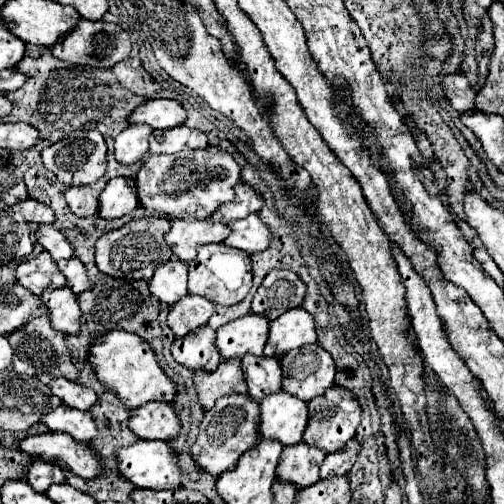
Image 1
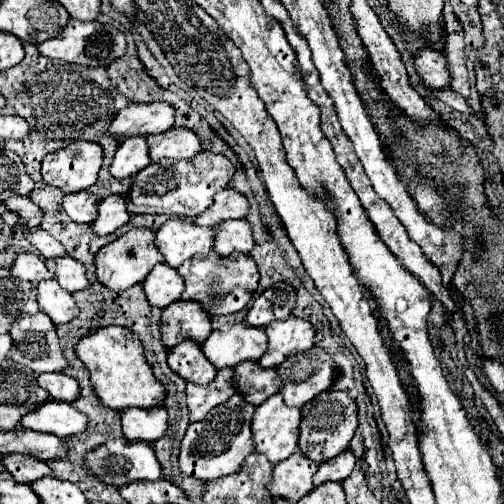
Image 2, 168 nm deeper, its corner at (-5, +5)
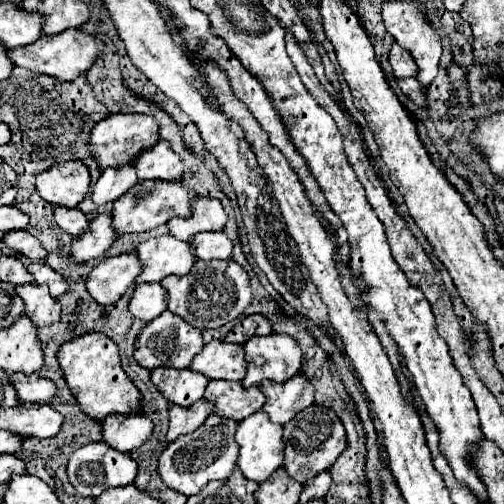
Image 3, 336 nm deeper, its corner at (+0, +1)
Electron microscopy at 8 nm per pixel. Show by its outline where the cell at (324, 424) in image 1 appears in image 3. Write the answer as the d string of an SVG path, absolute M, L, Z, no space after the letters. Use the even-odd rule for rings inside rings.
M310 405L298 417L294 417L284 427L284 463L282 467L288 471L290 477L294 477L300 483L306 483L308 479L316 477L320 471L328 471L338 455L346 447L346 431L340 419L332 409Z

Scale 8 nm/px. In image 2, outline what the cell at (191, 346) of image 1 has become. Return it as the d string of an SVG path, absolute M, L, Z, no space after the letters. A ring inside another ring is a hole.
M191 339L171 347L167 363L185 381L193 381L199 385L207 385L217 373L217 369L211 365L211 361L203 355L201 345Z

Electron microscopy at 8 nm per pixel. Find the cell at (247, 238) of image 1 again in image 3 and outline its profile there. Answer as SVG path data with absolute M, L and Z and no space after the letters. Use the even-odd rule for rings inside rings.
M196 233L190 239L192 253L198 259L212 261L212 259L230 259L232 253L232 241L226 237L226 233Z

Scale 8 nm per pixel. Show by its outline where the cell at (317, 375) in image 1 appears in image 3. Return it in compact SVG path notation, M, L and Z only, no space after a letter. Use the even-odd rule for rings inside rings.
M296 375L282 385L262 381L260 391L266 397L262 409L268 413L270 421L278 425L286 425L296 413L314 403L314 387L302 375Z

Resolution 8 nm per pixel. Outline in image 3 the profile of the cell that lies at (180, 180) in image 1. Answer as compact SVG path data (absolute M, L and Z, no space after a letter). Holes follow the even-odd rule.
M164 181L136 183L128 193L124 193L120 199L116 199L114 211L112 211L112 229L116 231L116 235L142 233L142 231L150 231L158 225L164 225L172 217L188 217L190 215L188 189L180 181L170 181L170 183L172 185L166 185Z

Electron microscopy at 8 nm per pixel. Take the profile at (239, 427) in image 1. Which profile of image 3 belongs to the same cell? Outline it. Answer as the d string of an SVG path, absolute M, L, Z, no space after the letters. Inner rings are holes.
M212 413L204 421L204 425L200 425L194 433L188 433L186 437L178 437L178 441L172 441L158 459L158 475L162 477L164 485L172 491L190 497L214 479L224 481L236 467L238 459L238 445L234 441L236 427L236 421L222 421L222 417Z

